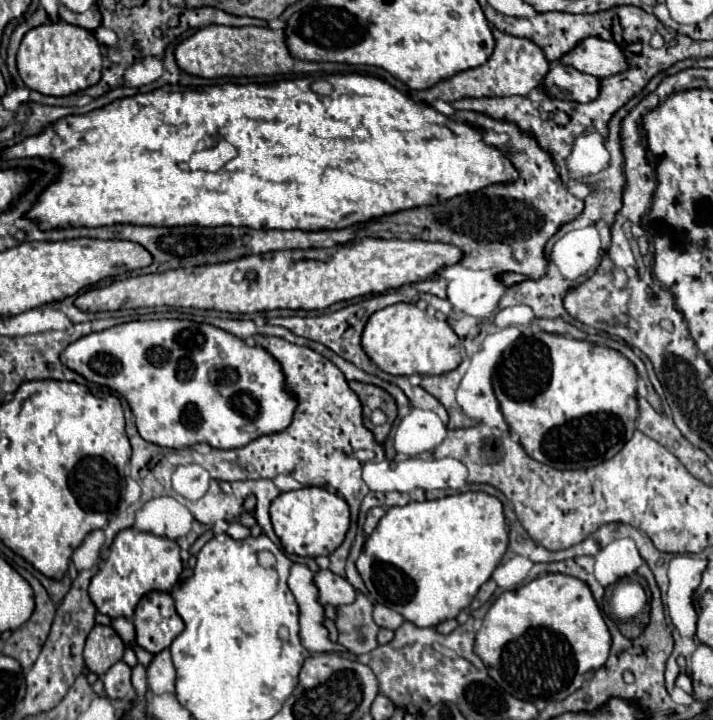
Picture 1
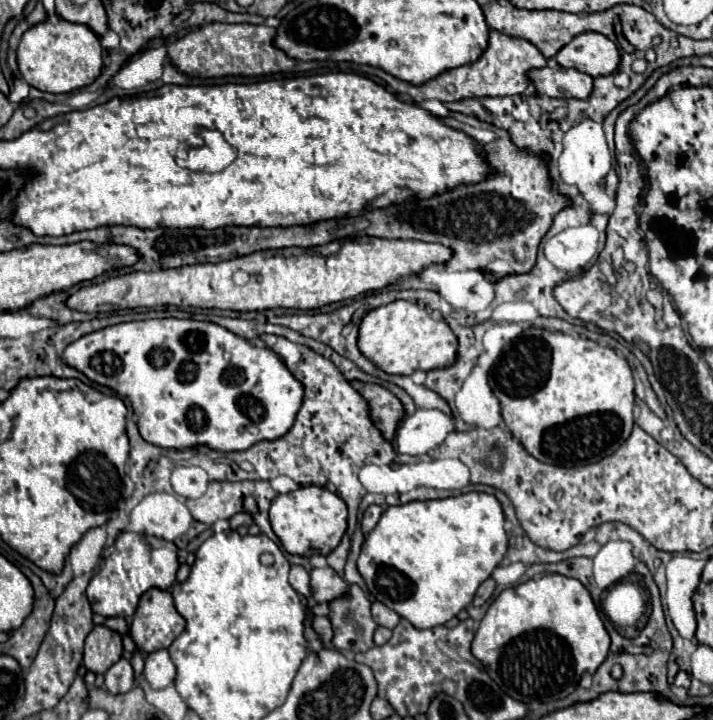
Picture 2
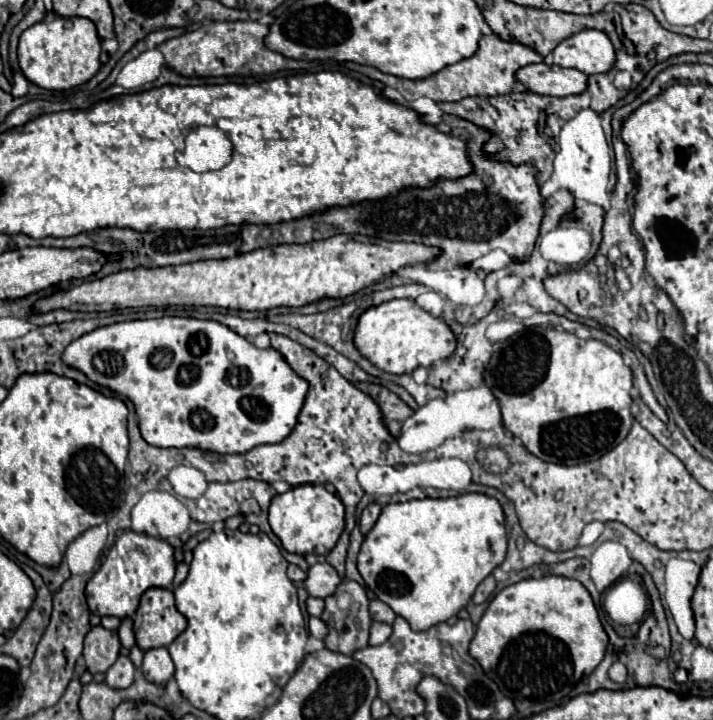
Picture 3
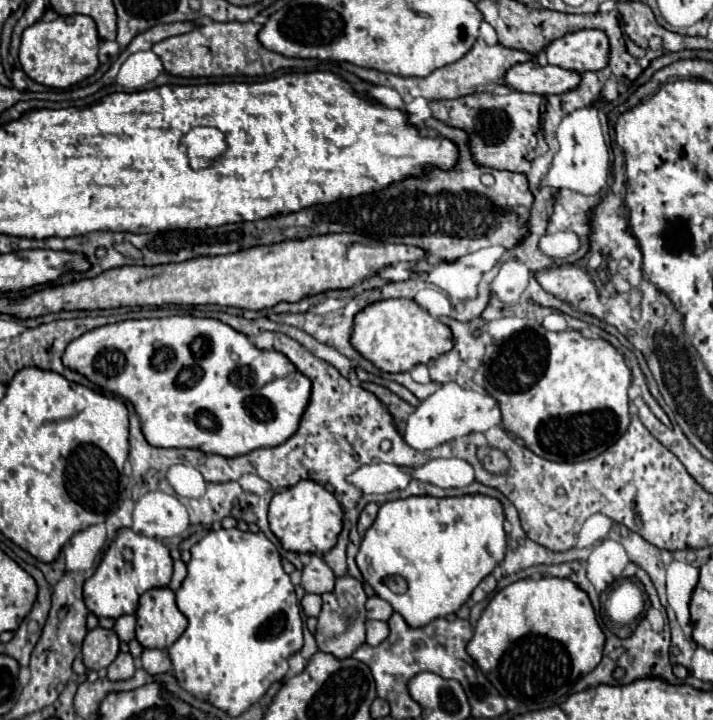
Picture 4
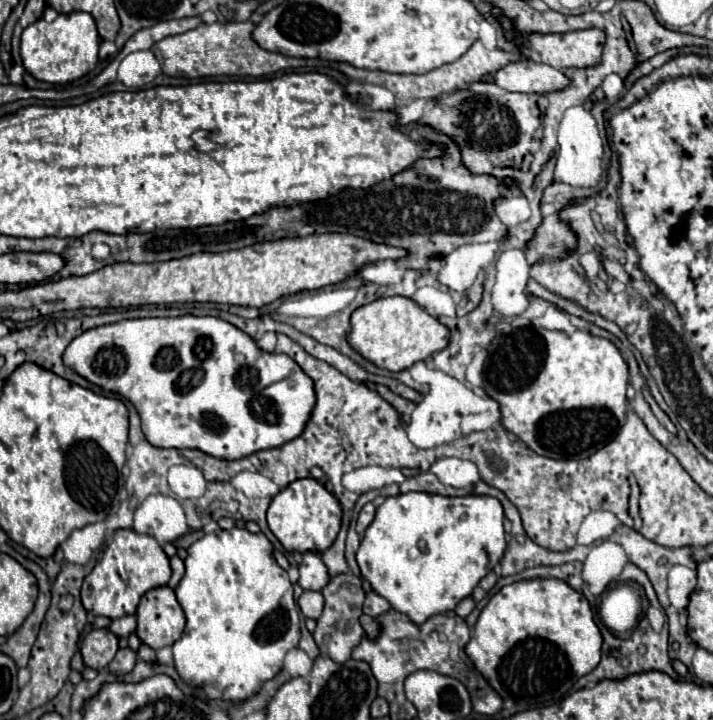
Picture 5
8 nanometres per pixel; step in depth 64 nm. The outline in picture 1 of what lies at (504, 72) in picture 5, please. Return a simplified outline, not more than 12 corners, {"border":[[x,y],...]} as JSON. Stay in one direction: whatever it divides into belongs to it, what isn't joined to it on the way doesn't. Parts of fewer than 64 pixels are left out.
{"border":[[554,64],[544,78],[560,100],[592,102],[596,76]]}

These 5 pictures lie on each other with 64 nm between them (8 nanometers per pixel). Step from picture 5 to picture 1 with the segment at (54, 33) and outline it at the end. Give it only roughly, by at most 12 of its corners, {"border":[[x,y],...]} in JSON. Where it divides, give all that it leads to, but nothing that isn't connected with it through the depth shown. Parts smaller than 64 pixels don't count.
{"border":[[32,28],[16,56],[20,78],[46,96],[100,82],[90,30]]}

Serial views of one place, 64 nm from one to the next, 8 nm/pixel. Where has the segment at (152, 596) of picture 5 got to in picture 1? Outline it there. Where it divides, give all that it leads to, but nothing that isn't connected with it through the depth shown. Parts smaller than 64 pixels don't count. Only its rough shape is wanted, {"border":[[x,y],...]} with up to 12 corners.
{"border":[[150,592],[132,618],[136,644],[158,654],[184,630],[168,592]]}

